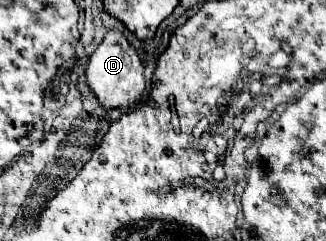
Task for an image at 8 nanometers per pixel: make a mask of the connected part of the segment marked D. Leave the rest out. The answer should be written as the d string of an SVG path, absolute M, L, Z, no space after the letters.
M108 31L86 65L86 83L106 111L136 107L144 93L144 65L120 31Z

